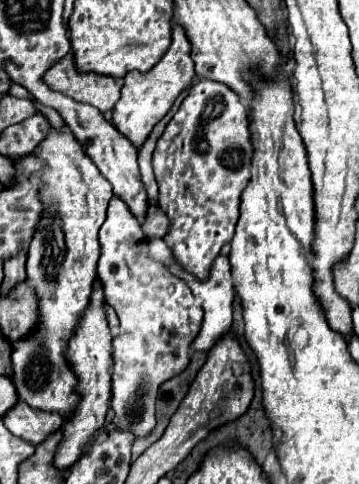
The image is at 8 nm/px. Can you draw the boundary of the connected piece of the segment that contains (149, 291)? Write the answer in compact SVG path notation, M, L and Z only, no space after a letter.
M113 197L107 209L107 219L99 229L99 245L101 245L101 257L99 257L99 269L97 275L103 281L107 303L115 309L119 317L119 333L113 337L113 379L111 379L111 409L113 417L111 423L121 429L129 431L135 439L147 437L155 427L155 401L159 387L169 381L171 377L183 373L189 365L189 353L191 343L199 333L203 311L195 303L193 293L189 285L171 275L163 265L153 261L147 251L147 237L141 231L141 225L127 213L127 205L119 201L119 197Z

